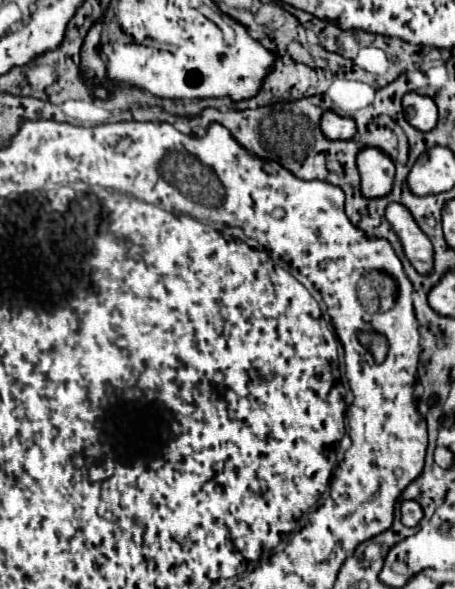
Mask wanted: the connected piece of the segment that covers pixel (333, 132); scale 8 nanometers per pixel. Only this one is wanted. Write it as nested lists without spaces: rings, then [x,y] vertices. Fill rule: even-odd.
[[[325,111],[321,117],[321,129],[329,139],[351,139],[355,135],[355,121],[339,117],[333,111]]]

